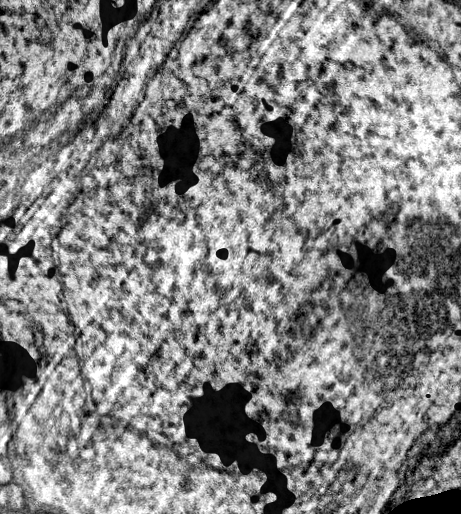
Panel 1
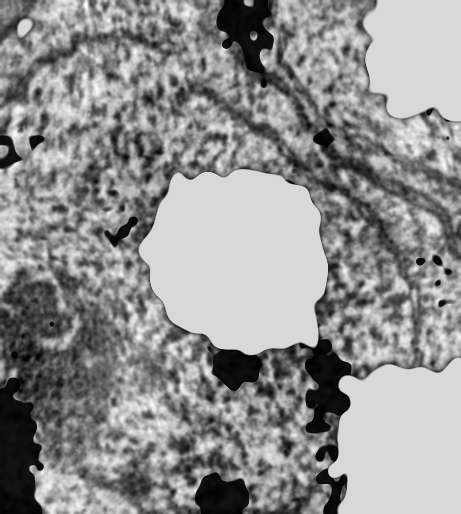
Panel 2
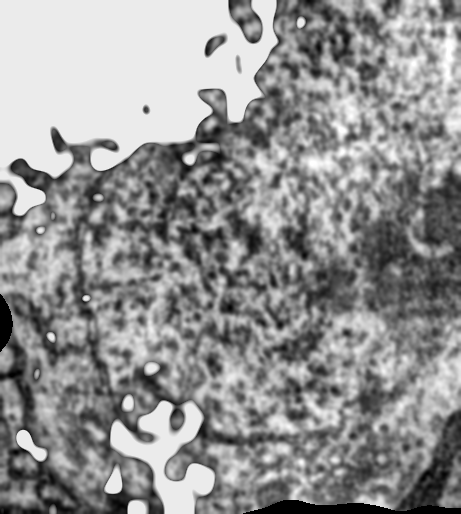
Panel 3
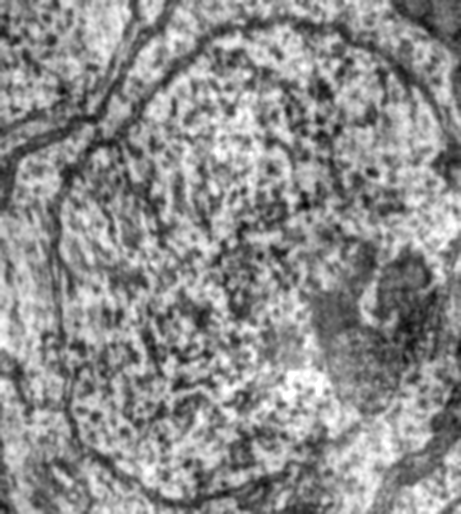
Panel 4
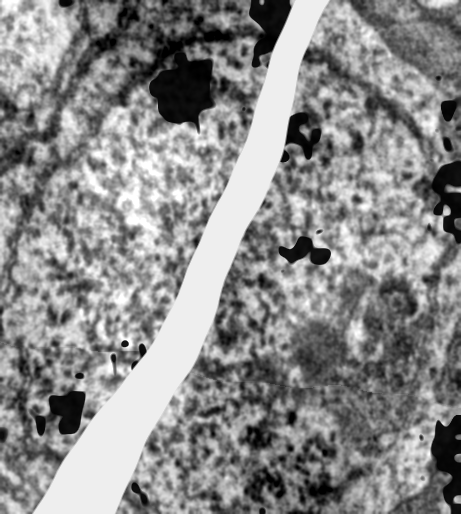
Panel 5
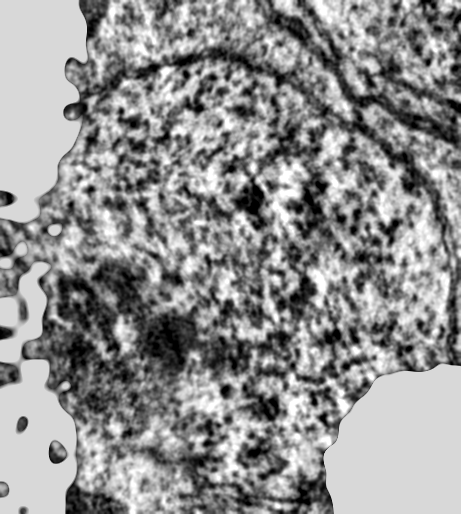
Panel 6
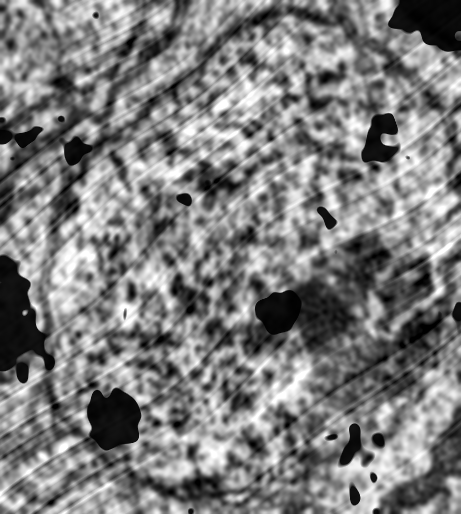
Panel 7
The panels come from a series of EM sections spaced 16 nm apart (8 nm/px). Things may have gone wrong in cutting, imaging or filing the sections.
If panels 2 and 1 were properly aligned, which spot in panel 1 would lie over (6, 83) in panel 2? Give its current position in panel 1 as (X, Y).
(427, 30)

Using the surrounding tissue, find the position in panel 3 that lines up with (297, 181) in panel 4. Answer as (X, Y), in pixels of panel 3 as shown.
(344, 112)

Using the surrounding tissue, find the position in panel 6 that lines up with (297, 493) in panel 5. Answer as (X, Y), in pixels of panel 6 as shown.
(220, 463)

